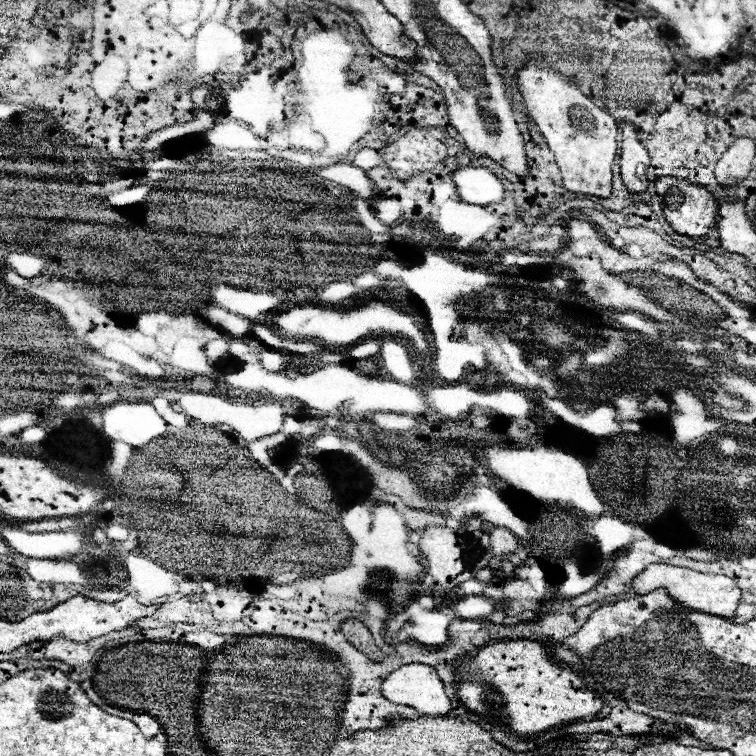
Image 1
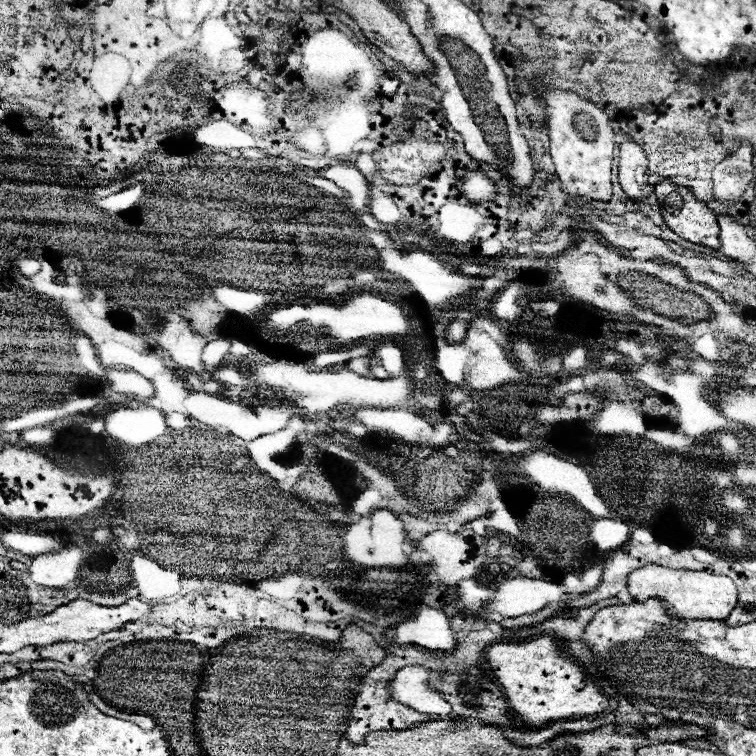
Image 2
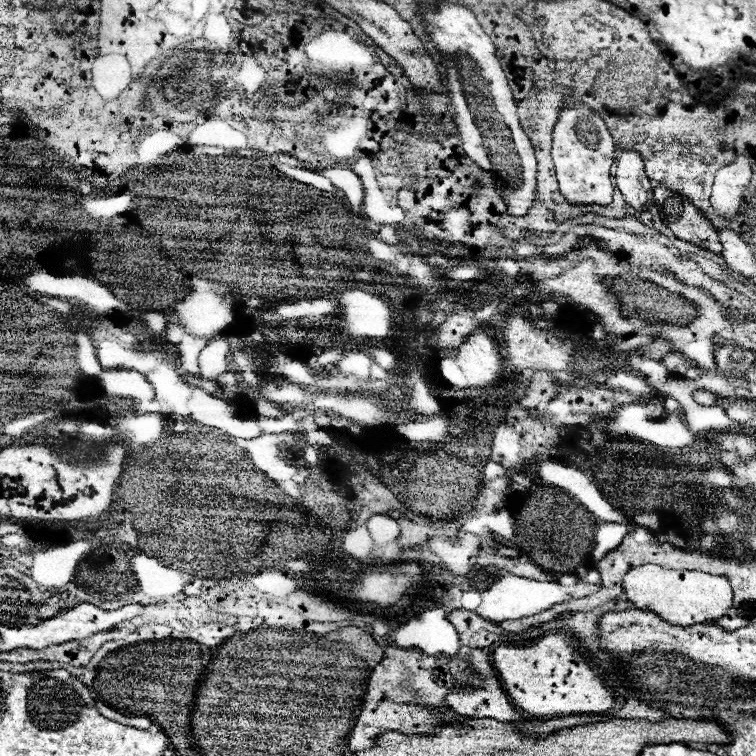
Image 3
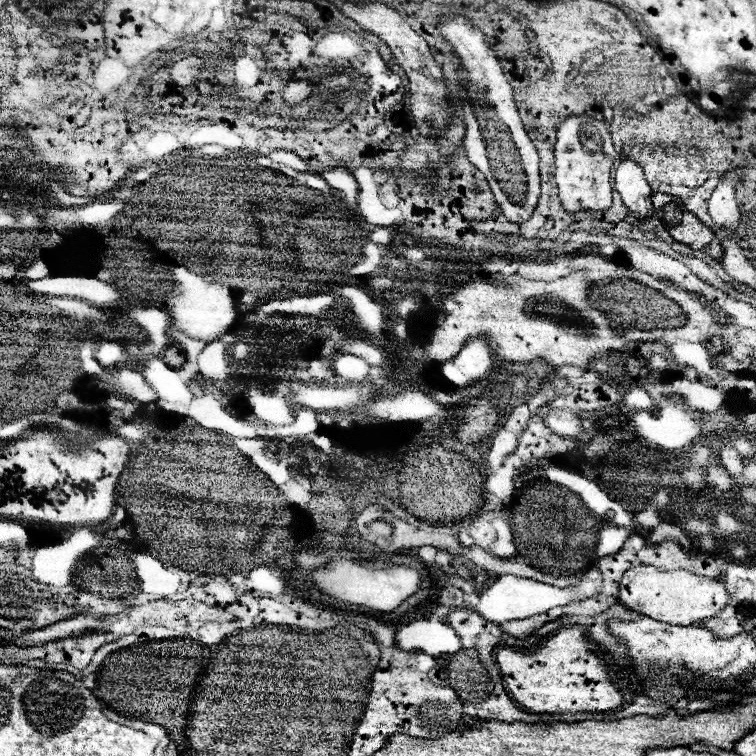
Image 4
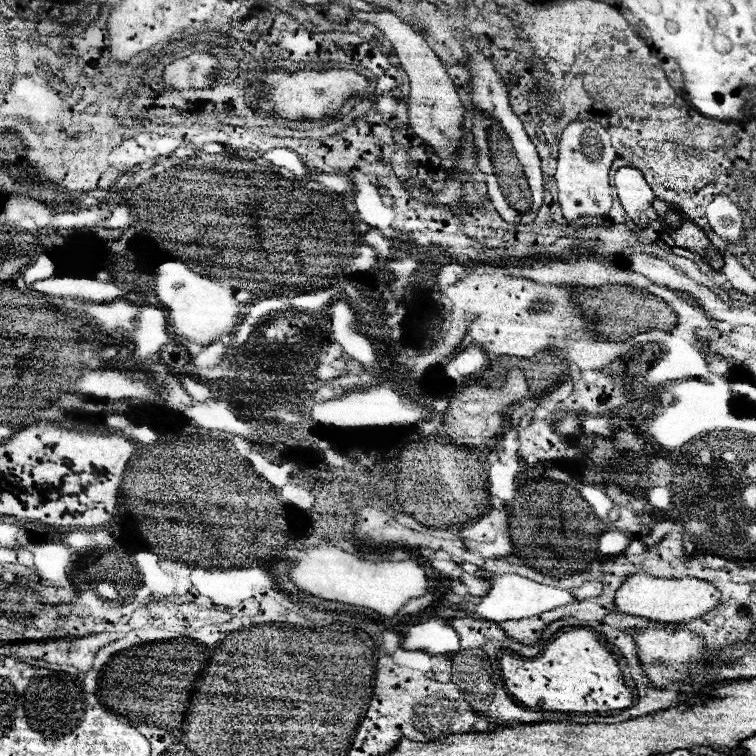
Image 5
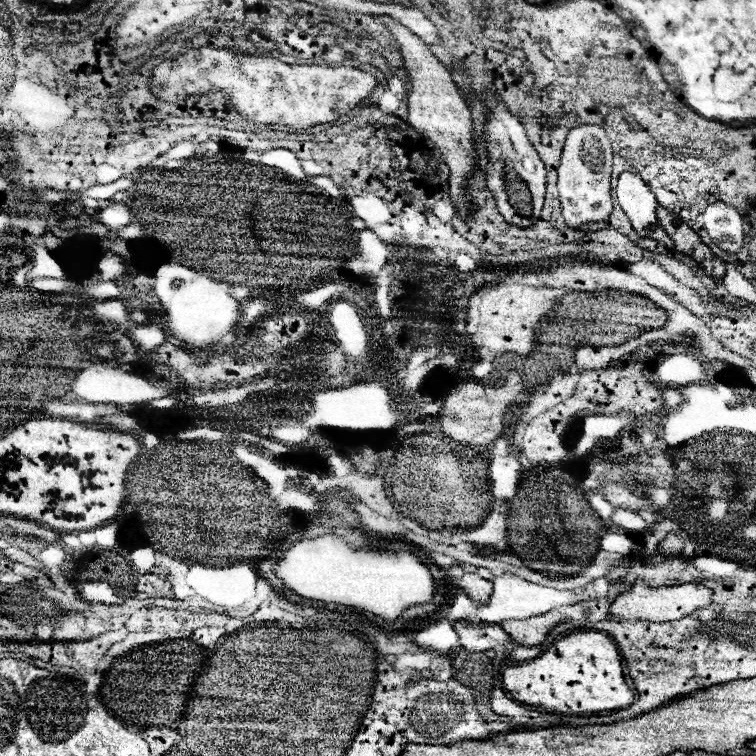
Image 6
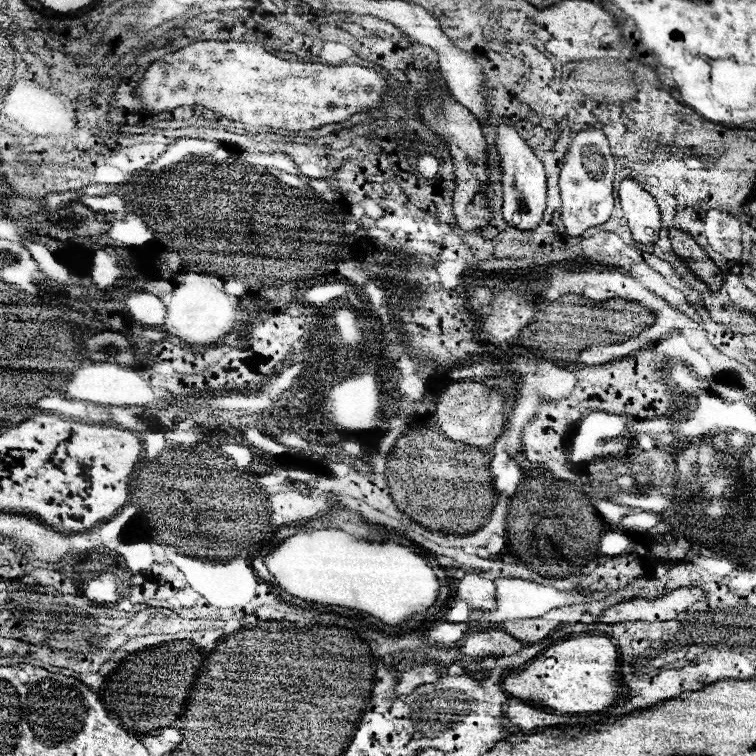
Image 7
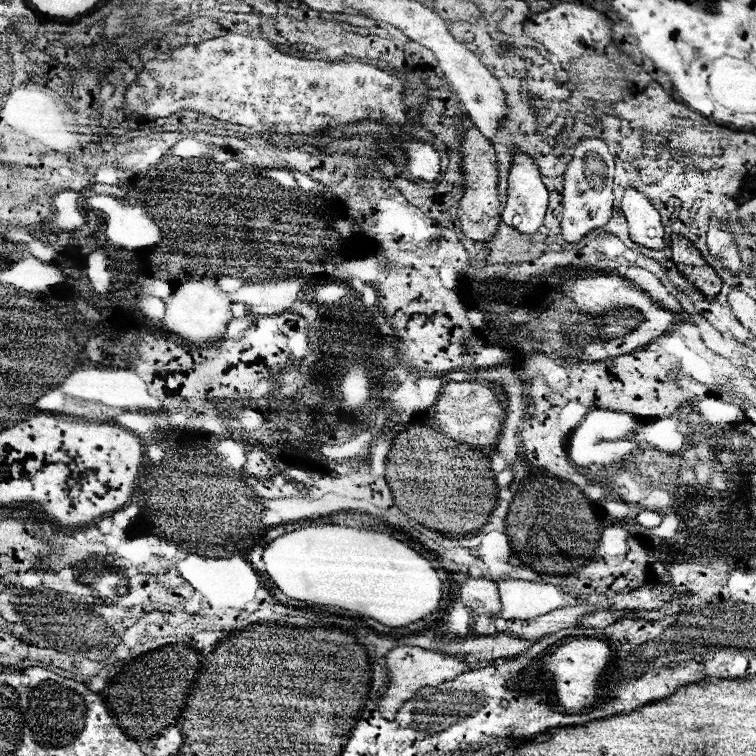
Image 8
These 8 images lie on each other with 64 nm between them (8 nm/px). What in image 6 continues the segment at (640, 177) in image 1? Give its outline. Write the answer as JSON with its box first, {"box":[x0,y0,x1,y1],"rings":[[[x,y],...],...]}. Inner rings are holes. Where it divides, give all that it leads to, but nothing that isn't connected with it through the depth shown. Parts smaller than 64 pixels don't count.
{"box":[616,172,658,236],"rings":[[[622,172],[616,182],[616,196],[620,202],[620,208],[630,218],[636,234],[650,236],[652,228],[658,224],[656,220],[656,198],[644,184],[644,180],[638,174]]]}

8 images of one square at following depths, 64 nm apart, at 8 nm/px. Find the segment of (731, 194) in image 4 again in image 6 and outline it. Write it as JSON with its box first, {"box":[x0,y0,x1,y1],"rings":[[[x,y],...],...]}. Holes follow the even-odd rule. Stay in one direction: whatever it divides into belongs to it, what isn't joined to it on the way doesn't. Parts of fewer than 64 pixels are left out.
{"box":[704,202,742,252],"rings":[[[726,202],[710,204],[704,212],[704,228],[722,250],[738,252],[742,248],[742,216],[734,206]]]}

